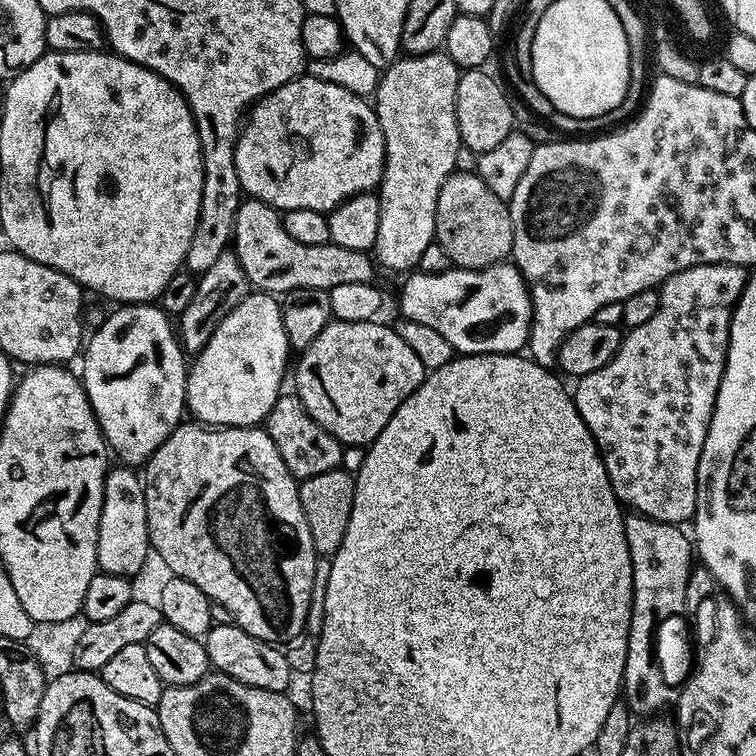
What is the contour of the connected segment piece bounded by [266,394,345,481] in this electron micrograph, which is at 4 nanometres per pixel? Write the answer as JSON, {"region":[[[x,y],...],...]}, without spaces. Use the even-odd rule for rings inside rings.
{"region":[[[282,394],[274,402],[266,421],[266,430],[270,438],[274,438],[274,446],[278,446],[278,454],[282,454],[282,462],[286,462],[286,470],[295,476],[297,481],[314,478],[314,474],[326,474],[326,470],[340,467],[345,445],[330,434],[330,430],[322,430],[314,418],[302,406],[300,397],[295,394]]]}

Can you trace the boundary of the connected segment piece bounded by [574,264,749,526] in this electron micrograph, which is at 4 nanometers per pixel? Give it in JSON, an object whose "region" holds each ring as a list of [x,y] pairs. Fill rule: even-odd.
{"region":[[[699,264],[693,268],[687,268],[681,272],[675,272],[669,280],[659,285],[660,301],[658,302],[658,314],[650,318],[643,326],[629,328],[626,332],[626,347],[621,346],[618,354],[602,370],[594,370],[594,374],[586,374],[575,381],[574,399],[576,409],[582,414],[590,434],[594,434],[596,443],[600,445],[600,457],[610,478],[610,486],[614,490],[616,499],[621,505],[628,504],[633,513],[648,516],[658,522],[684,526],[691,521],[696,514],[696,499],[698,498],[698,458],[702,458],[702,446],[706,446],[706,438],[710,430],[710,418],[714,414],[714,402],[718,398],[718,386],[722,382],[724,363],[728,357],[728,339],[730,338],[730,322],[732,312],[740,300],[742,290],[746,286],[749,273],[739,264]]]}

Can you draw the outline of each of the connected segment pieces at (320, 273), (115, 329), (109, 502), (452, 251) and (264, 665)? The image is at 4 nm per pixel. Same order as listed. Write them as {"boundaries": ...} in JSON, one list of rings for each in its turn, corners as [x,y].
{"boundaries":[[[[251,198],[241,199],[238,206],[231,247],[246,274],[249,285],[253,289],[269,294],[283,294],[292,290],[302,290],[303,287],[330,289],[334,286],[347,286],[349,282],[371,284],[374,280],[372,275],[378,272],[377,265],[368,252],[346,250],[346,246],[338,246],[331,242],[322,246],[306,246],[302,242],[297,242],[295,238],[290,238],[290,234],[286,234],[284,229],[281,213],[269,204]]],[[[155,303],[125,304],[115,309],[100,324],[96,333],[89,335],[86,347],[82,352],[84,372],[82,383],[90,406],[94,410],[96,420],[100,424],[109,449],[117,461],[128,466],[143,466],[148,459],[170,438],[170,434],[181,424],[186,416],[186,382],[188,381],[189,365],[184,364],[186,353],[180,347],[174,324],[169,313]]],[[[113,467],[107,478],[104,479],[104,497],[102,498],[102,514],[98,526],[96,563],[99,571],[136,578],[148,560],[148,552],[150,556],[144,486],[141,477],[137,473],[135,476],[132,473],[135,471],[131,467],[116,467]]],[[[475,171],[453,172],[442,186],[442,194],[438,194],[435,243],[440,244],[446,254],[450,254],[453,265],[457,268],[489,268],[491,264],[507,261],[512,254],[512,219],[506,201],[492,193]]],[[[235,622],[228,624],[213,623],[202,643],[208,663],[215,671],[226,674],[238,682],[246,682],[246,686],[258,686],[258,690],[287,693],[292,684],[292,664],[283,647],[262,642],[262,638],[254,638],[254,634],[246,634]]]]}

